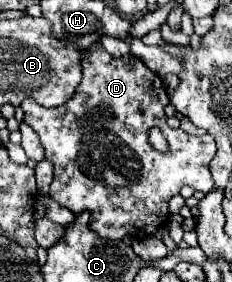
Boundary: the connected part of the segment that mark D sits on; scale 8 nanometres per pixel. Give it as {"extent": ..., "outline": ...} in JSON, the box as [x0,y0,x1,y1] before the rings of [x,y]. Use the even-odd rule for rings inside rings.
{"extent":[21,43,215,239],"outline":[[[95,43],[89,49],[91,53],[83,59],[83,79],[75,95],[57,109],[45,109],[33,99],[25,99],[25,103],[21,103],[21,109],[25,113],[23,123],[27,123],[39,135],[45,149],[45,159],[53,163],[55,175],[49,195],[59,205],[67,207],[75,215],[81,211],[91,211],[95,215],[95,233],[103,239],[123,239],[125,235],[141,237],[141,233],[151,235],[167,223],[169,199],[177,195],[183,185],[189,185],[203,193],[209,193],[213,189],[209,163],[215,157],[215,139],[211,135],[187,135],[185,131],[171,129],[167,125],[163,109],[169,103],[169,95],[161,77],[151,73],[151,69],[141,59],[133,55],[115,59],[101,47],[101,43]],[[151,127],[159,127],[167,137],[167,153],[151,147],[147,133]]]}

